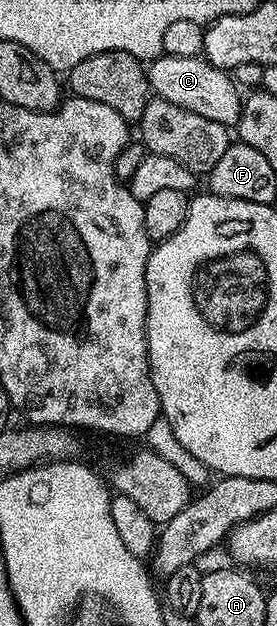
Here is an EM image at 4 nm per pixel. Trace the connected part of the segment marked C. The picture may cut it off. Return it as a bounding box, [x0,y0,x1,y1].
[148,56,243,127]

